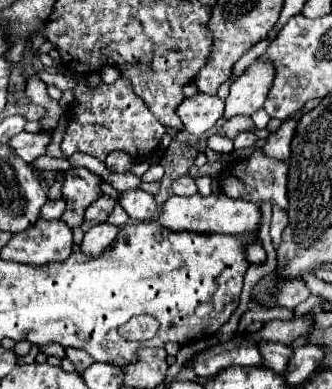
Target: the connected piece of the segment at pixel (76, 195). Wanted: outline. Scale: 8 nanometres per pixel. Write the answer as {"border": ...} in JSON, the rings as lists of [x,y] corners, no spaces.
{"border":[[[75,167],[71,171],[65,171],[65,183],[63,183],[63,197],[67,201],[67,209],[63,213],[63,221],[75,229],[83,225],[85,209],[101,195],[99,189],[99,177],[83,167]]]}

